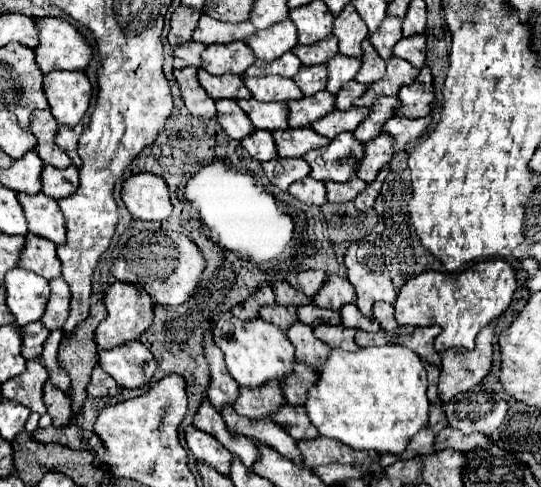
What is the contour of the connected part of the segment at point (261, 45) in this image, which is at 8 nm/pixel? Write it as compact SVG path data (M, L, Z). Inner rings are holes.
M290 18L286 22L280 22L278 26L270 26L266 30L256 30L246 44L252 48L252 52L260 60L276 60L284 52L290 52L298 44L298 34L294 22Z

